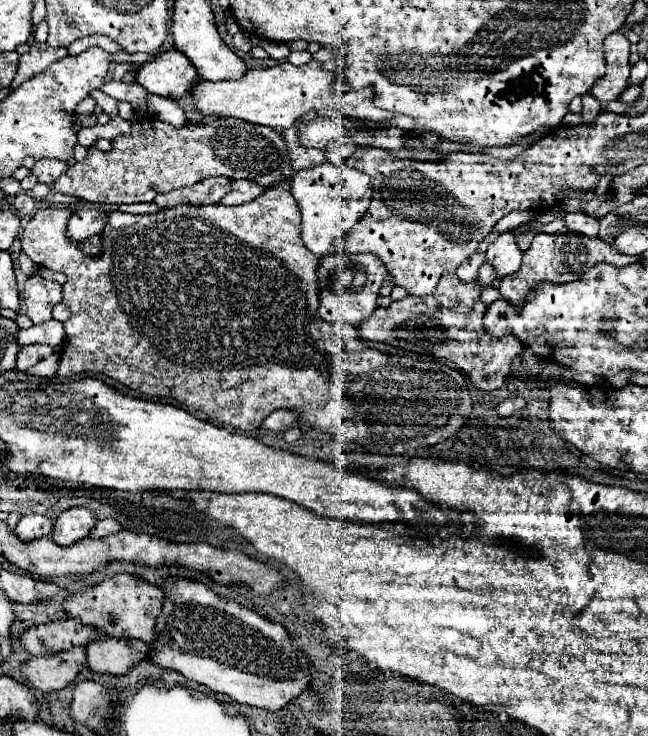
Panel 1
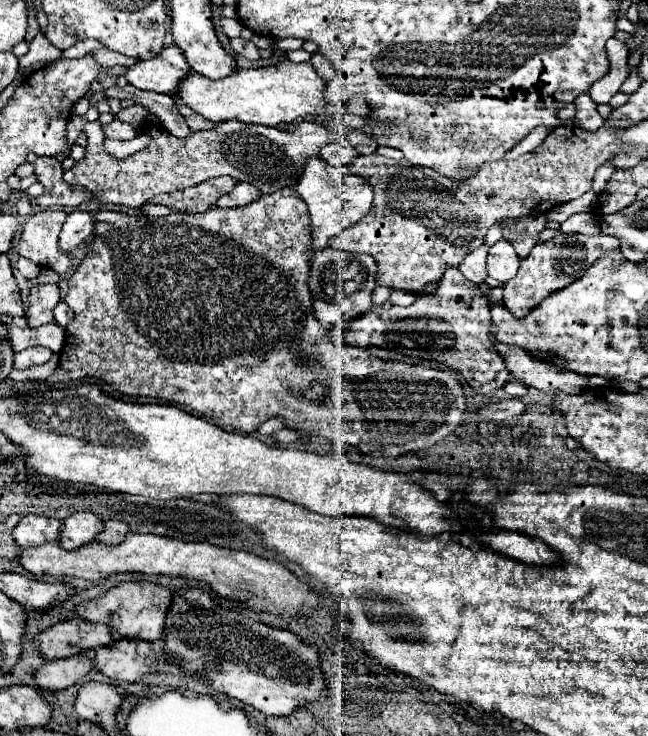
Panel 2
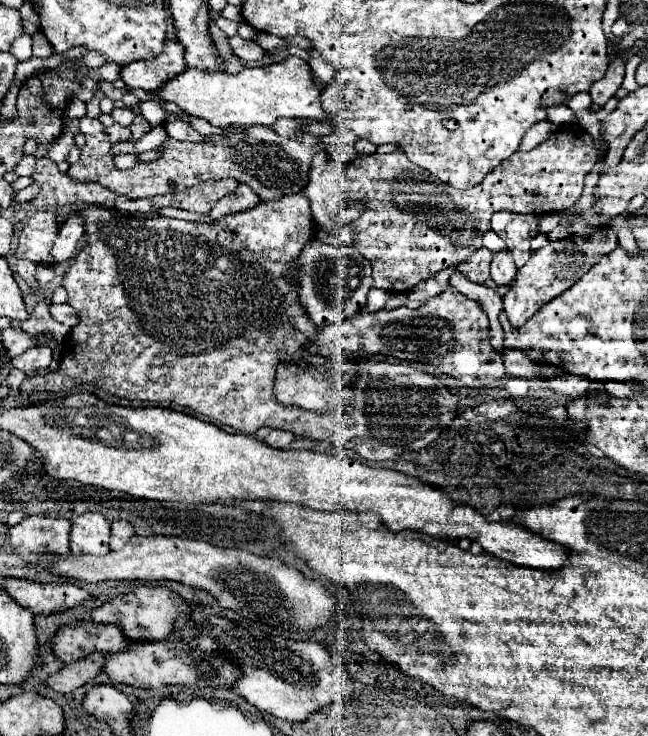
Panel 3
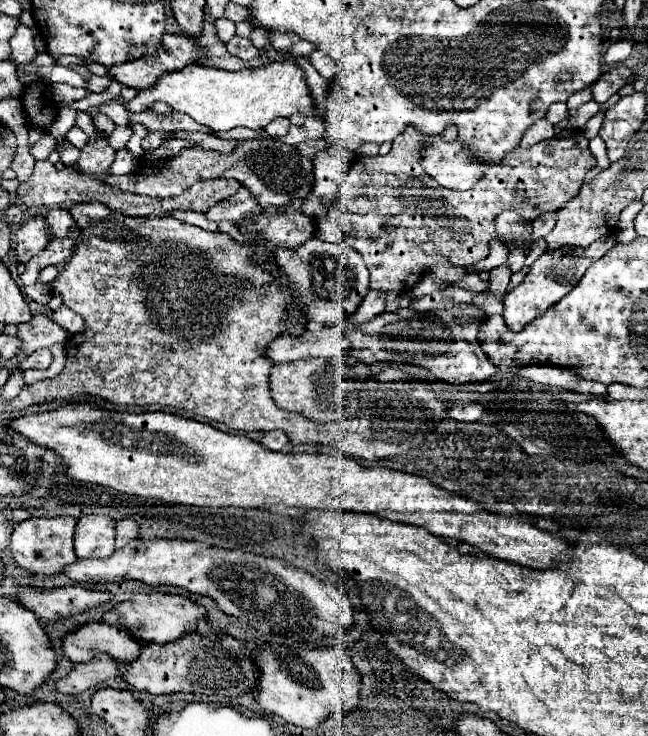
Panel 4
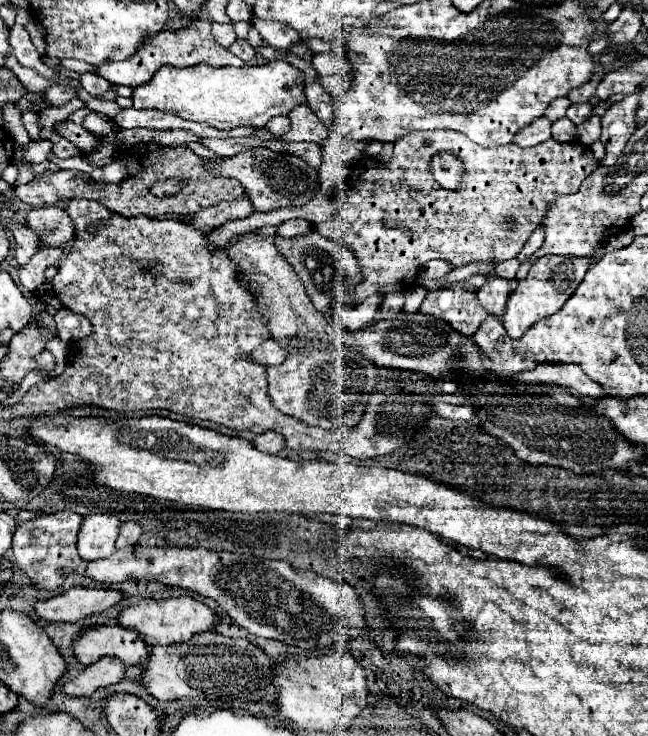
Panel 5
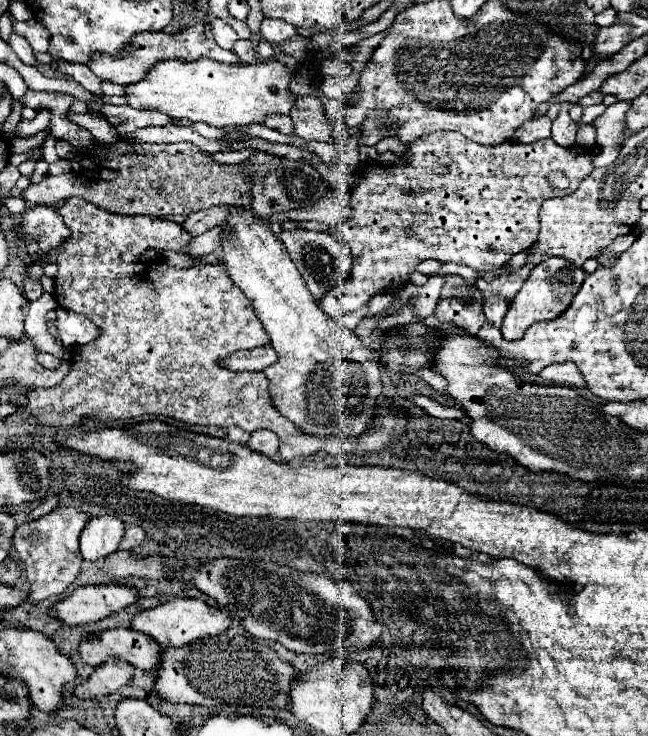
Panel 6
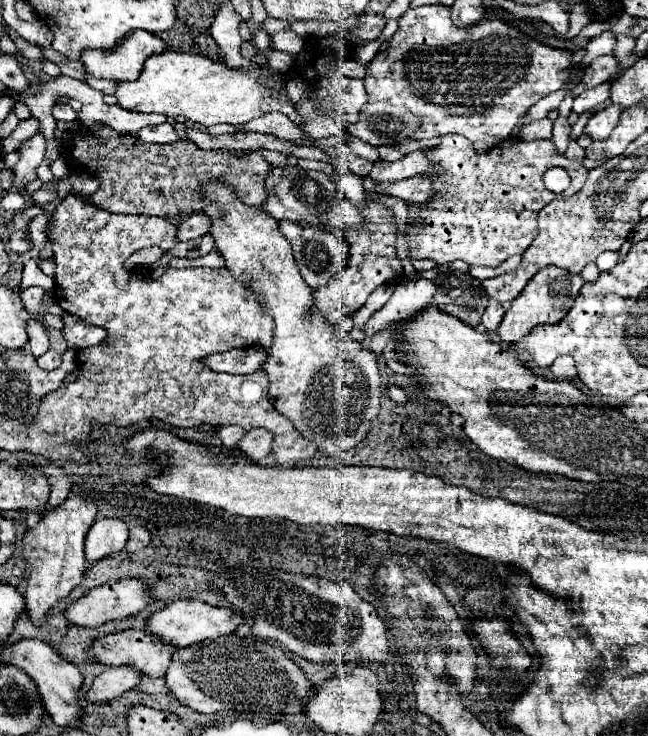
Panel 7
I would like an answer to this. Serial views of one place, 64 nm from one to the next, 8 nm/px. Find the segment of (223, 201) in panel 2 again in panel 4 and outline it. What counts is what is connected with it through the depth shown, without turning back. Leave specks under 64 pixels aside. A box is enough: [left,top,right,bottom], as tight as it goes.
[206,188,262,222]

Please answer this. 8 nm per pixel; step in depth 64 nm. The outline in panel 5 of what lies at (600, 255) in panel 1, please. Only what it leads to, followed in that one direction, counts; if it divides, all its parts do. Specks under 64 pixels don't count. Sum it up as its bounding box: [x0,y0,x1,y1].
[502,278,572,338]

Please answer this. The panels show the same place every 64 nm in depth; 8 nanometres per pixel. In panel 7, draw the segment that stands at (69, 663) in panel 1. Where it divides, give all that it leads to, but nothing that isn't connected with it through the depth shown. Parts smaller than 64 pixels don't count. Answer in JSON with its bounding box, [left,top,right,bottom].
[86,666,142,704]

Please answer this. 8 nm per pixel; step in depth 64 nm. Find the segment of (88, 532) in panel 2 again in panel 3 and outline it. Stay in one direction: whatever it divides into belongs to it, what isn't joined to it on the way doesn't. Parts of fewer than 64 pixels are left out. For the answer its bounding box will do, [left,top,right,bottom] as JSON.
[70,514,110,554]

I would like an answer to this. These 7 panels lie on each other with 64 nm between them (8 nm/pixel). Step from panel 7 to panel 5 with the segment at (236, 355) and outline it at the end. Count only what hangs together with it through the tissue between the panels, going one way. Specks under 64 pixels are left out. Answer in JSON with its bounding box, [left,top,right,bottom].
[248,338,288,366]

